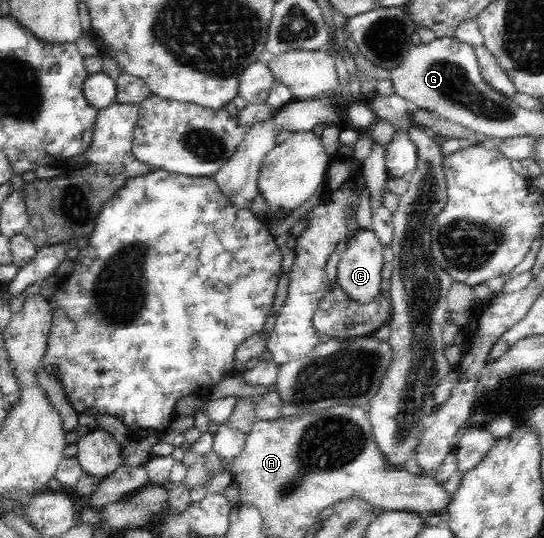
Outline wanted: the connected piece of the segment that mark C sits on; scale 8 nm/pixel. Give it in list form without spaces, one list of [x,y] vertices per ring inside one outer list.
[[[357,228],[347,240],[346,250],[340,253],[337,262],[336,283],[339,285],[349,300],[359,304],[374,302],[381,294],[381,281],[384,280],[381,270],[384,266],[381,242],[375,233],[366,229]]]

